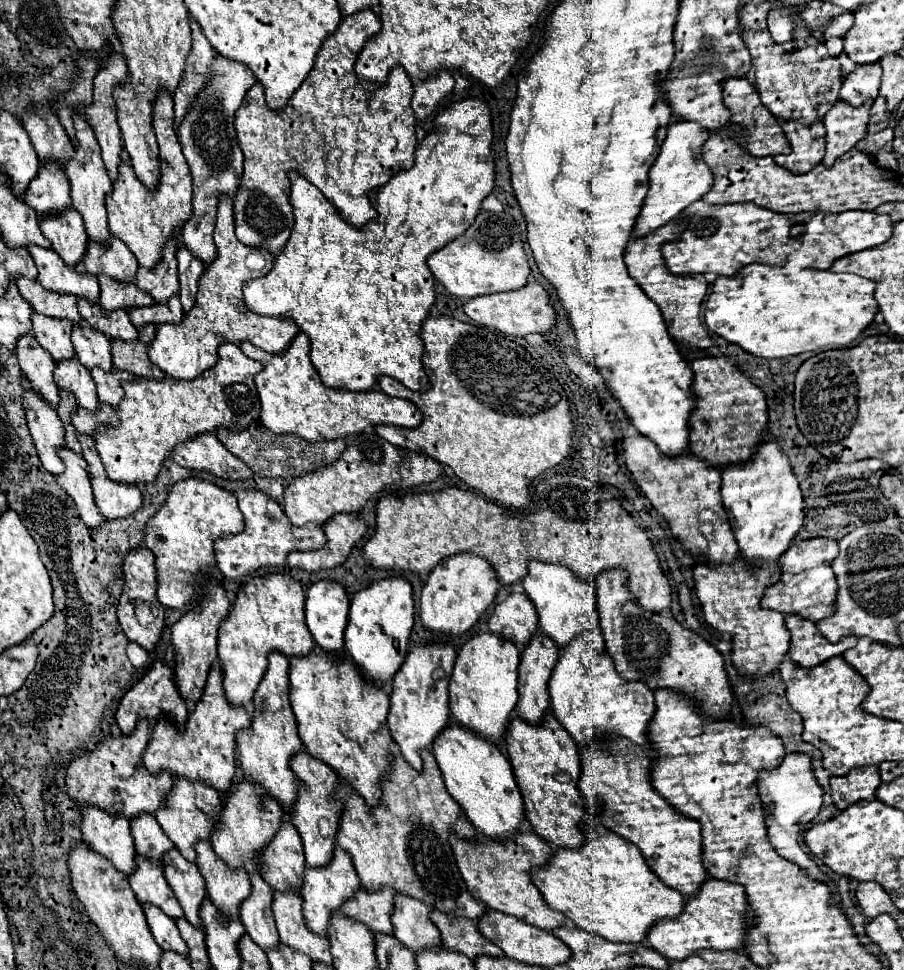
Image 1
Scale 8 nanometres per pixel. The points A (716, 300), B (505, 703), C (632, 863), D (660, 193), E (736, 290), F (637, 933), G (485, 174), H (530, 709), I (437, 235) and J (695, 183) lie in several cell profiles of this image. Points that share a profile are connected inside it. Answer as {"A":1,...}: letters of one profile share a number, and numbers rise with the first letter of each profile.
{"A":1,"B":2,"C":3,"D":4,"E":1,"F":3,"G":5,"H":6,"I":5,"J":4}

